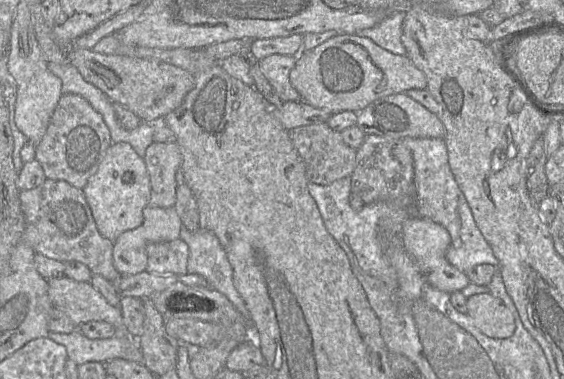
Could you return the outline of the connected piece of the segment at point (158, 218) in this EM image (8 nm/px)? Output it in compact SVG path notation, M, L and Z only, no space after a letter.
M147 206L142 213L142 224L123 232L113 242L113 262L120 274L136 275L146 271L146 246L180 237L182 223L174 207Z

